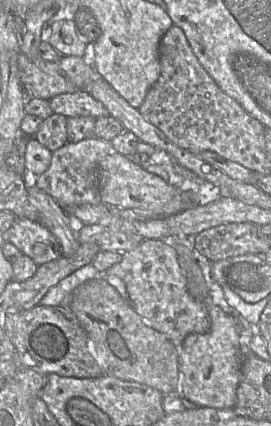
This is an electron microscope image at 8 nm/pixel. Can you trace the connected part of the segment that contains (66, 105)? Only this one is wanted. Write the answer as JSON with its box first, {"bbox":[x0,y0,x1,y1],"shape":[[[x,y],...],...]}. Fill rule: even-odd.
{"bbox":[48,91,110,118],"shape":[[[86,91],[60,94],[48,101],[54,113],[64,115],[67,118],[81,116],[98,118],[110,115],[104,105]]]}

